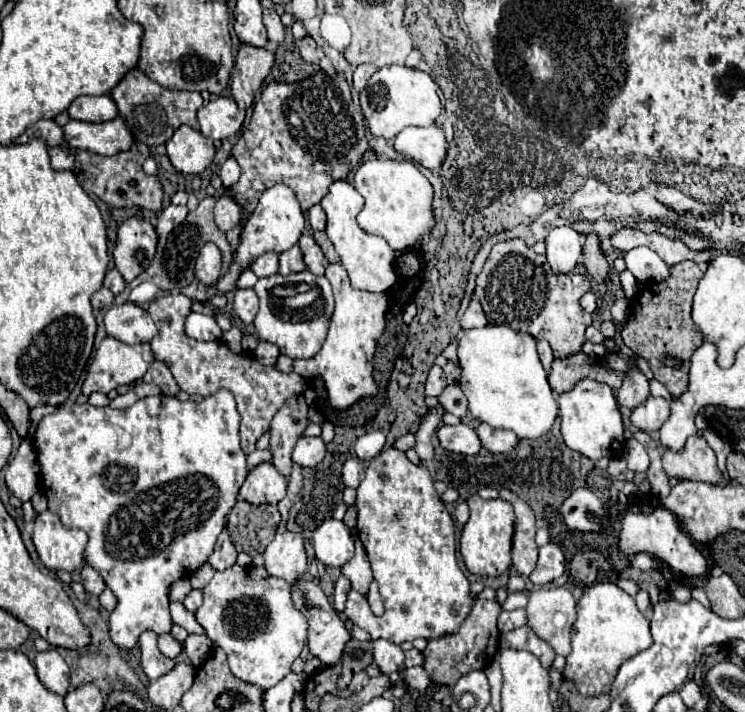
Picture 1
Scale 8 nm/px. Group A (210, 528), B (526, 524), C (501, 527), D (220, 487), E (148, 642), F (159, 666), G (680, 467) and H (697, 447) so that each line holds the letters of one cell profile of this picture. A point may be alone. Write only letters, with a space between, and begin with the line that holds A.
A D
B
C
E F
G H

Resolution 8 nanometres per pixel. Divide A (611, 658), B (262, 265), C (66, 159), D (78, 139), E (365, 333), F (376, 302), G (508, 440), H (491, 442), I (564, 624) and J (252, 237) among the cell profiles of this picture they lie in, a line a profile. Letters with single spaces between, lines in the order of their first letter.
A
B
C
D
E F
G H
I
J

